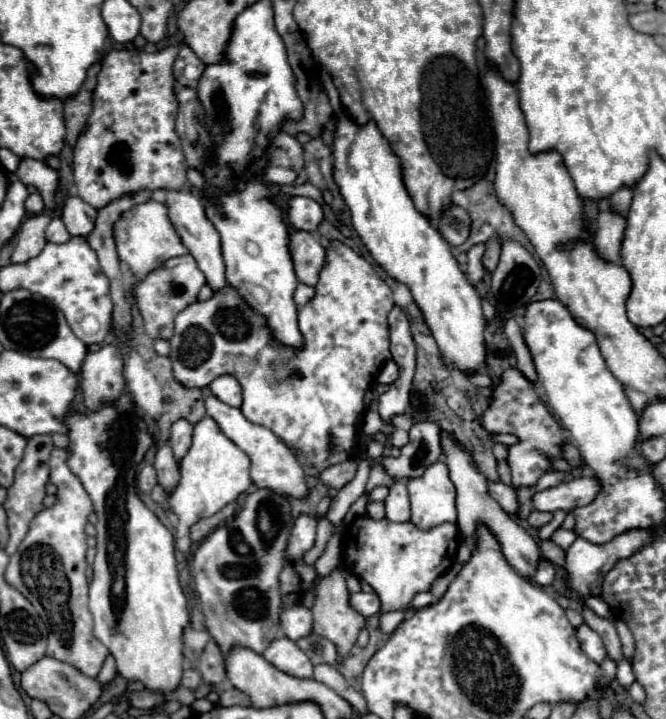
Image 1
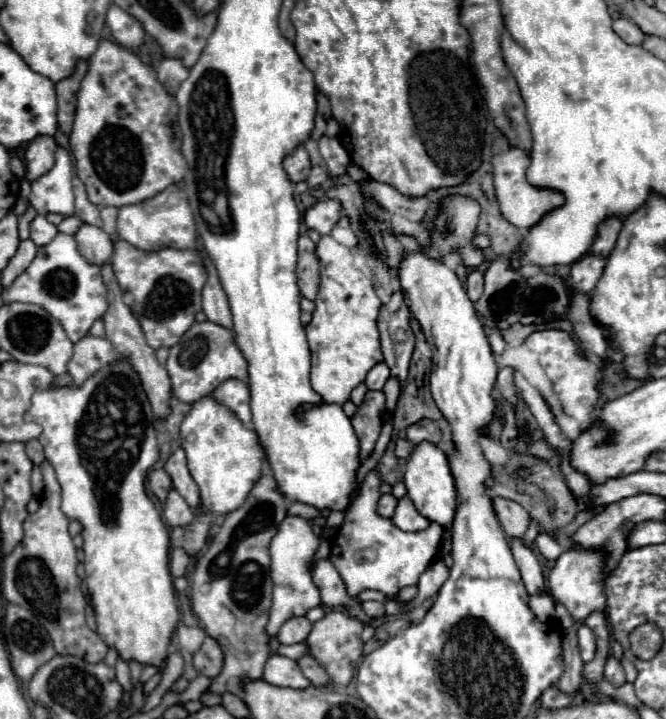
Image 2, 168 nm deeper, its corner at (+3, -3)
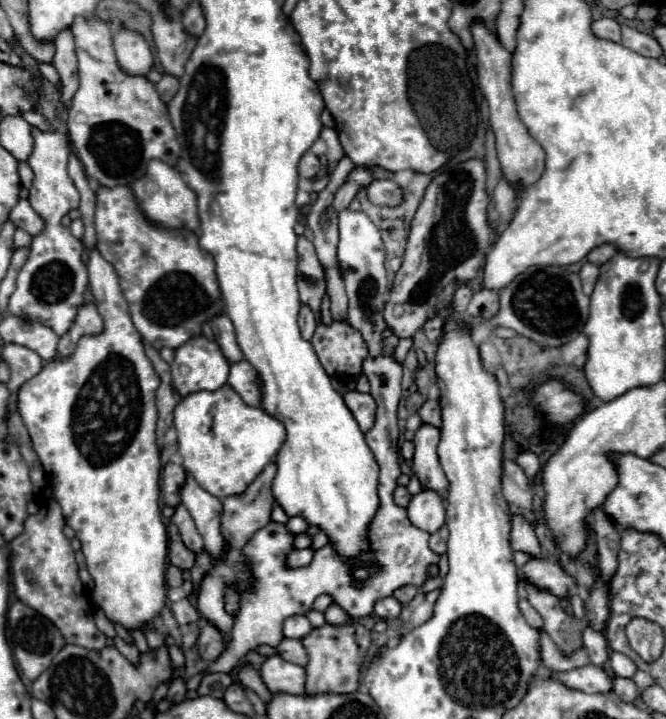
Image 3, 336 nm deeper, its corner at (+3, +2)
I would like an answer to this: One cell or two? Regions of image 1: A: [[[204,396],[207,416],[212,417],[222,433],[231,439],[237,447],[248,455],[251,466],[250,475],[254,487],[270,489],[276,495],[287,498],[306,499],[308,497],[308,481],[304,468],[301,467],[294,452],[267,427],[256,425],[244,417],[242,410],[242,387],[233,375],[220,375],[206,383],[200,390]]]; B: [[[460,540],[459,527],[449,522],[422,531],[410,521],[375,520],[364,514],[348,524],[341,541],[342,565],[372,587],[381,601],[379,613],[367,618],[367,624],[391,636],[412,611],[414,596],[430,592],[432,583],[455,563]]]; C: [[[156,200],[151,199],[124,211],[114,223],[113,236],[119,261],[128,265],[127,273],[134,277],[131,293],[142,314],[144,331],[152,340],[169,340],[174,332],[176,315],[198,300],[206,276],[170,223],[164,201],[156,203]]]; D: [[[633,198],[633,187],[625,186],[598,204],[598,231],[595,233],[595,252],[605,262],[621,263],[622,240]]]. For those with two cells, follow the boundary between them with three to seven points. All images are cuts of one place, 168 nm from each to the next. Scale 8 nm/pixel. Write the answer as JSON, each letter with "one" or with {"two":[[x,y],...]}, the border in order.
{"A":{"two":[[206,386],[221,400],[238,408]]},"B":{"two":[[407,613],[399,610],[385,612],[379,618],[379,627]]},"C":{"two":[[188,254],[171,256],[134,284]]},"D":{"two":[[609,197],[610,207],[616,213],[626,216]]}}

